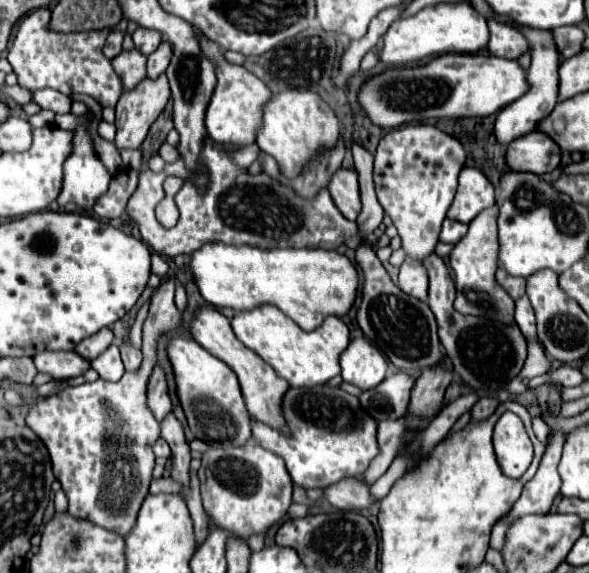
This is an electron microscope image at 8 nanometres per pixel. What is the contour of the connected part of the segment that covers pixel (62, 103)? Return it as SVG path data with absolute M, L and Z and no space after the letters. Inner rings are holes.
M55 89L33 91L33 101L41 109L51 109L55 113L69 113L69 109L71 109L71 99L59 91L55 91Z

